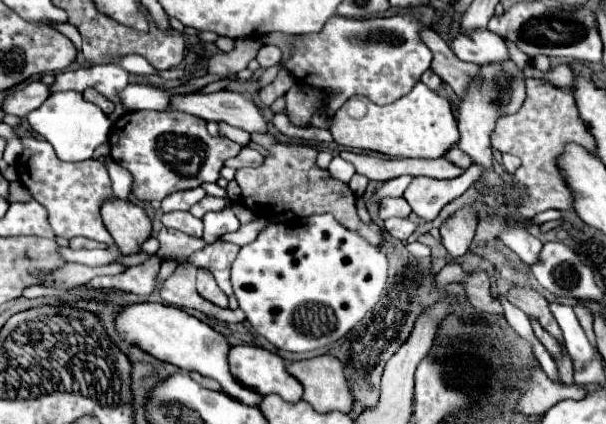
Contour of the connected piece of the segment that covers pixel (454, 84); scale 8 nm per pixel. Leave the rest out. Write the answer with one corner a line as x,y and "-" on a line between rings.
422,28
420,38
434,54
430,70
436,72
442,78
442,82
446,82
456,92
458,98
464,98
466,90
470,88
470,82
478,78
480,66
458,60
450,46
432,28

